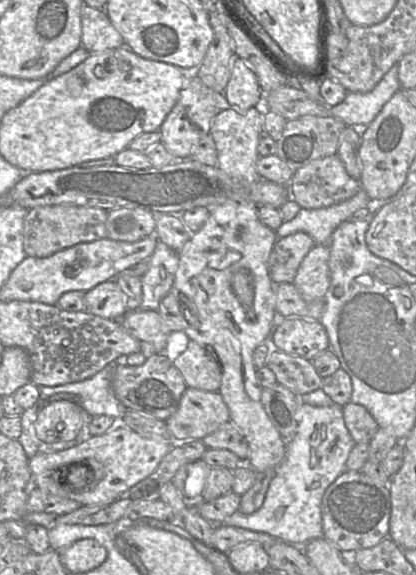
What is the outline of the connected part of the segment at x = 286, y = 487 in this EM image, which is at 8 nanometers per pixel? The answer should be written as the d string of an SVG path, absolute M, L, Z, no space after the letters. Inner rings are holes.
M322 388L300 397L303 404L295 415L298 423L296 434L292 440L286 441L285 458L275 470L262 506L251 514L244 514L238 509L222 523L256 532L265 532L302 548L303 544L310 540L324 537L321 514L323 495L326 489L346 471L346 461L356 443L345 425L342 407L335 404Z

